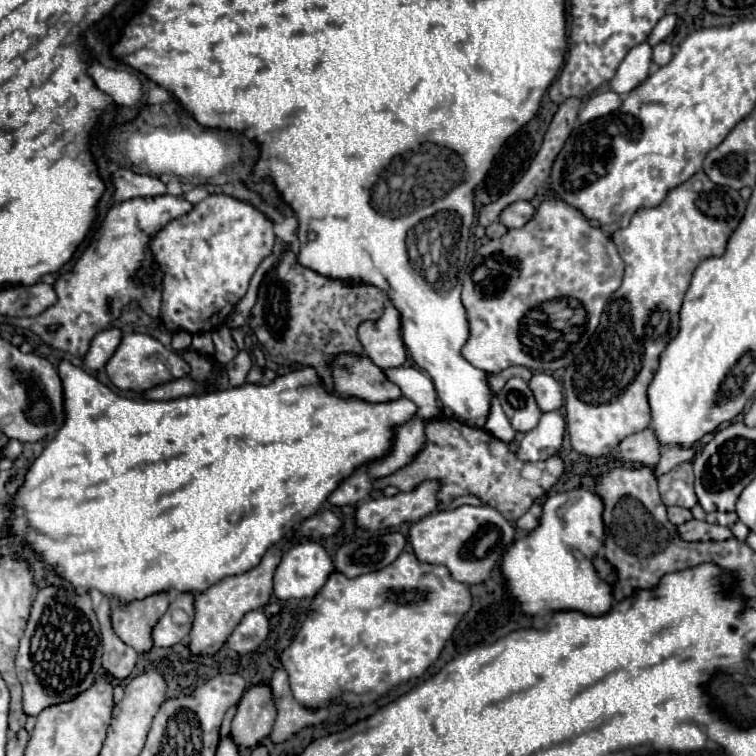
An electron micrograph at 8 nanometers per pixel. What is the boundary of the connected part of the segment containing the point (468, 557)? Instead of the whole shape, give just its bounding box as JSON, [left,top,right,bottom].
[409,505,513,583]

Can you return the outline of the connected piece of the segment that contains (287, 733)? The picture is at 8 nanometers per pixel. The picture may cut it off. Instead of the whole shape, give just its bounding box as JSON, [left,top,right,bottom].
[269,669,331,743]

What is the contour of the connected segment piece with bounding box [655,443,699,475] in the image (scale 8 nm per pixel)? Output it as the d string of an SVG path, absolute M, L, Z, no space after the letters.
M699 443L691 445L691 447L683 447L683 445L671 445L663 451L661 455L661 461L655 465L655 473L657 475L663 475L665 471L671 471L675 465L681 465L681 463L687 463L691 461L699 451Z

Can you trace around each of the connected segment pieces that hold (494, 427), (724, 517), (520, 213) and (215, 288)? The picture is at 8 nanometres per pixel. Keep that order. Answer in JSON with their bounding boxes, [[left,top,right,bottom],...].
[[485,399,515,443],[705,511,737,527],[499,201,535,229],[151,195,275,331]]

